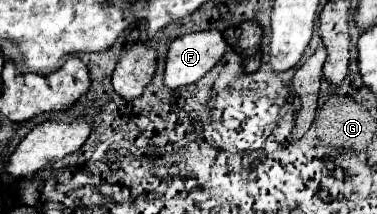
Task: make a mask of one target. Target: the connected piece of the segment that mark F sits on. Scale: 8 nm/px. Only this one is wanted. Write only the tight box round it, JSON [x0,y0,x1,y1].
[165,29,227,89]

